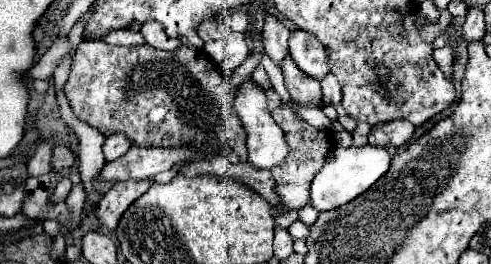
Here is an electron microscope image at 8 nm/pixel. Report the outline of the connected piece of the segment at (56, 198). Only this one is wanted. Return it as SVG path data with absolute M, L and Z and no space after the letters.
M63 177L62 180L58 182L58 186L56 186L54 194L52 194L52 204L66 202L66 198L68 198L68 194L70 194L70 190L72 190L72 188L72 182L70 182L67 177Z

